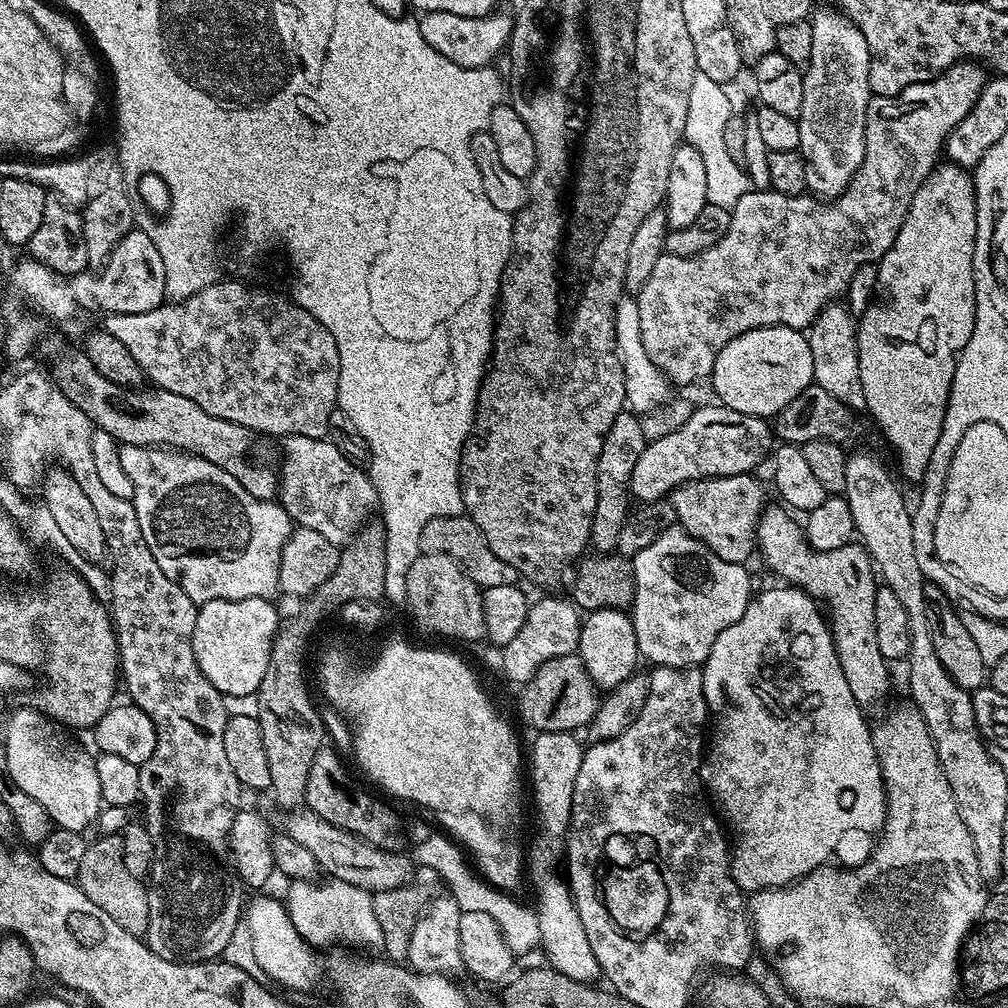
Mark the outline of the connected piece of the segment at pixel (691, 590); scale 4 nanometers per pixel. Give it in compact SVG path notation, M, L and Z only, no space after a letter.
M679 526L667 528L665 532L658 534L658 538L654 538L654 542L650 542L650 546L646 546L646 550L638 550L638 554L631 557L631 562L636 585L634 586L634 598L632 599L630 615L636 641L638 642L638 650L645 661L649 660L649 665L658 668L691 668L703 665L704 659L710 654L710 646L714 646L714 638L718 638L718 634L722 634L722 630L726 630L726 626L734 626L734 622L738 622L738 618L742 618L748 601L754 595L752 580L748 577L747 572L749 569L745 565L722 562L722 558L718 558L718 554L714 554L701 540L694 538L685 528Z

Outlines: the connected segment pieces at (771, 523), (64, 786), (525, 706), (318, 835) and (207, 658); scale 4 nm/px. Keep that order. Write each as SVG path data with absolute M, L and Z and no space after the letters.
M772 506L765 507L764 511L760 514L760 521L756 523L756 546L758 549L758 556L764 559L764 564L773 572L776 576L781 576L781 581L787 582L789 585L795 586L803 590L807 596L811 596L813 600L819 602L825 609L826 619L829 628L832 629L832 641L836 647L836 653L838 654L838 662L842 666L842 674L846 674L846 686L850 686L850 696L853 696L855 700L860 703L860 707L868 710L871 709L871 704L876 704L884 695L888 692L888 668L890 668L889 661L884 659L882 650L878 650L878 626L874 626L874 598L876 597L876 590L878 587L878 576L874 571L874 565L871 556L864 548L863 543L860 542L849 542L844 546L840 546L834 550L818 550L811 547L808 544L807 538L804 535L804 529L799 523L797 525L791 520L789 509L784 506L780 508L772 508Z
M29 706L18 709L9 718L2 742L6 746L6 766L10 766L10 778L14 778L18 790L26 790L34 802L39 802L57 829L83 833L97 823L97 816L102 809L102 786L98 786L98 770L93 753L79 748L74 741L68 740L67 735L69 733L55 719L45 716L39 708Z
M576 654L546 662L519 692L521 718L532 730L546 732L575 733L583 729L591 724L602 699L596 683L590 678L586 666Z
M292 810L287 813L283 831L290 838L305 846L313 854L319 869L331 879L349 882L359 889L366 889L373 894L409 885L414 874L415 861L391 849L375 847L358 839L346 830L318 818L318 814L307 810Z
M271 599L211 600L196 610L194 658L221 696L255 696L270 662L272 640L282 623Z

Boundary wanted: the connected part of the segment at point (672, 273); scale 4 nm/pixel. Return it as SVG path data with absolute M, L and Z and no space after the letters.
M965 58L951 64L932 80L914 86L906 86L906 90L893 96L873 96L866 110L866 150L862 158L862 166L852 176L852 181L848 183L844 193L837 196L835 200L825 202L811 194L787 196L771 190L751 190L743 194L737 204L731 208L730 230L726 230L726 234L722 234L722 238L718 238L718 242L714 242L714 246L710 246L710 250L702 250L702 254L694 254L690 258L678 258L667 254L660 256L658 262L654 262L654 271L650 273L650 278L646 278L646 286L642 286L642 290L636 296L638 322L642 322L642 346L646 346L646 350L650 354L650 362L654 362L654 366L658 366L658 370L662 370L673 385L696 384L699 380L707 381L711 377L714 362L718 358L718 354L722 354L722 346L726 346L734 338L738 338L750 330L772 328L775 324L781 324L787 328L808 329L816 315L826 305L847 293L850 278L854 278L854 274L863 264L876 264L886 254L886 250L890 250L890 246L894 246L894 238L898 238L898 230L906 218L914 194L920 189L920 183L924 181L925 176L933 171L934 165L937 163L936 155L939 152L941 155L948 135L954 130L954 126L958 126L958 122L962 122L962 118L966 118L966 114L970 114L978 94L983 90L986 83L986 75L984 76L983 71L985 72L985 69L979 63Z

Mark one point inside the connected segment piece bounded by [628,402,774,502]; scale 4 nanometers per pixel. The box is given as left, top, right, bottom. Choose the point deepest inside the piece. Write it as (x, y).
(715, 441)

